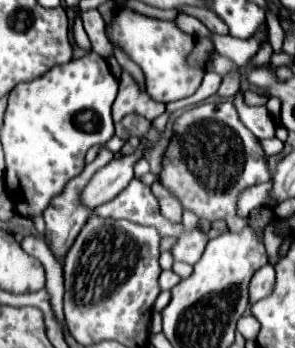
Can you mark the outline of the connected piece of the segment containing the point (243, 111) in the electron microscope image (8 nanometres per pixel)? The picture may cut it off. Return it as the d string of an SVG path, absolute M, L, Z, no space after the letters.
M236 94L234 98L234 106L238 110L238 116L242 120L242 124L258 138L272 138L274 136L274 120L272 116L268 114L268 110L264 106L248 106L244 102L244 96L242 94Z

